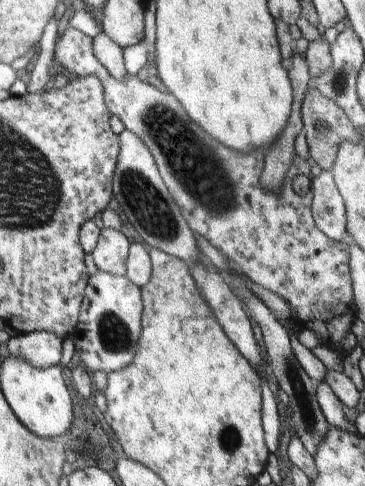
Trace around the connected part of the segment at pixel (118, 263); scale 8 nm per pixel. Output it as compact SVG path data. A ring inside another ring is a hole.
M103 228L99 232L97 246L91 252L91 260L97 268L97 272L107 272L113 276L125 276L129 244L131 242L123 236L121 230Z

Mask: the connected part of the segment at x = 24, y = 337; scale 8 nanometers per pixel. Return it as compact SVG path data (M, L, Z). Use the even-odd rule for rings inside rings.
M31 332L17 334L7 342L9 356L27 360L33 368L49 368L61 362L61 346L63 340L53 336L51 332Z

